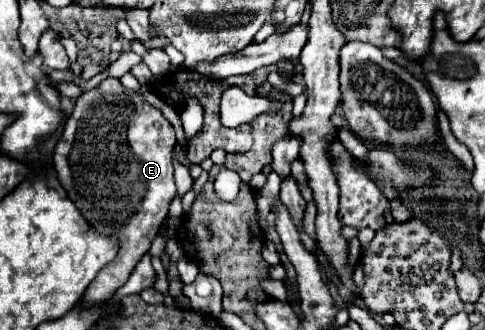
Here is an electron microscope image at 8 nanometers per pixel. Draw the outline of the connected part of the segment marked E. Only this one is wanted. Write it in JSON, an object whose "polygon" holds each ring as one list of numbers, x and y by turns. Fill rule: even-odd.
{"polygon":[[107,78,97,88,87,90,77,98,75,110,65,124,65,132,55,146,53,166,69,198,81,210,85,220,89,220,93,230,105,236,117,236,121,242,117,258,111,264,107,264,89,284,83,296,87,304,97,304,103,302,105,298,111,298,115,290,127,282,133,268,137,266,141,256,147,254,153,238,159,234,159,228,167,218,169,204,175,198,173,180,175,142,177,142,175,130,171,122,161,114,161,110,151,106,141,94,127,90,117,78]]}

